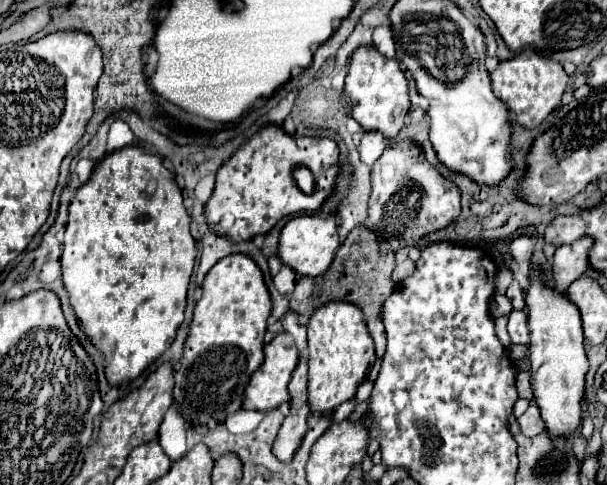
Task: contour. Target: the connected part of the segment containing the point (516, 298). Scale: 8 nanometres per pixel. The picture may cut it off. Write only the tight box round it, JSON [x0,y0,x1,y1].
[506,281,524,309]

